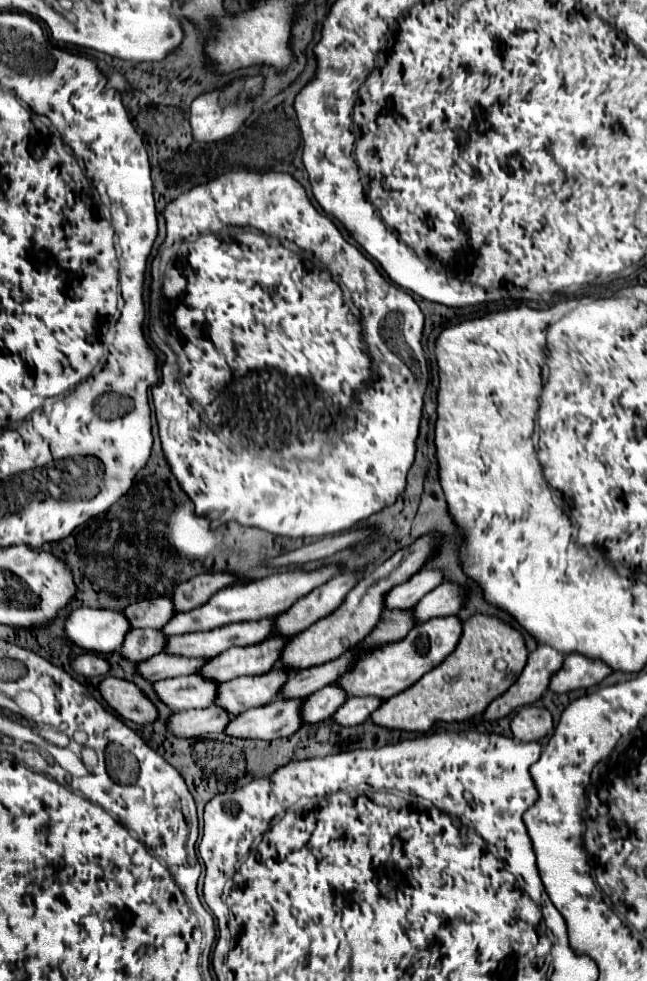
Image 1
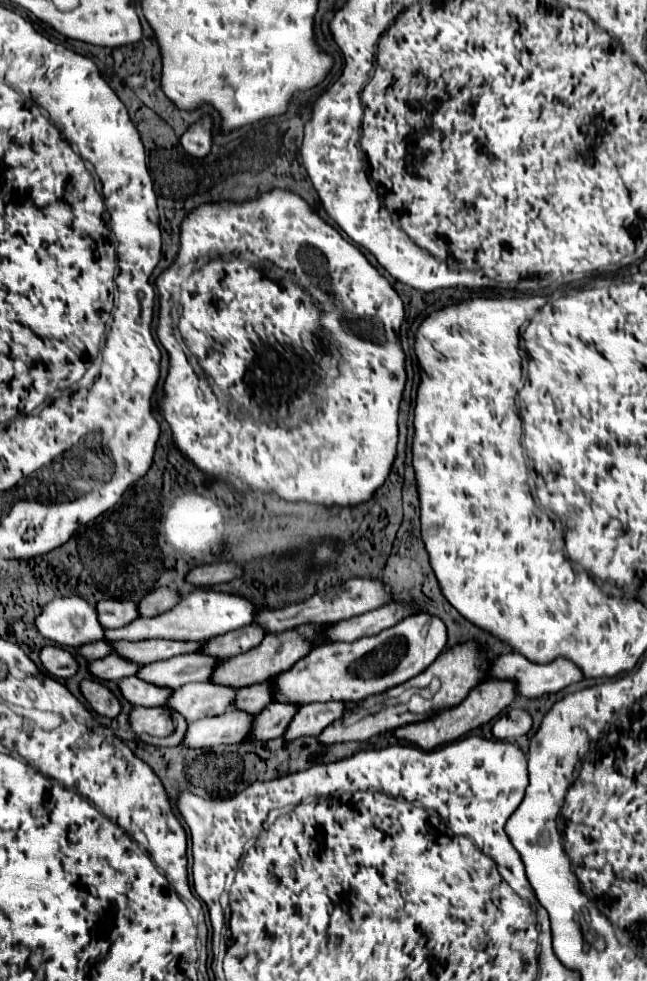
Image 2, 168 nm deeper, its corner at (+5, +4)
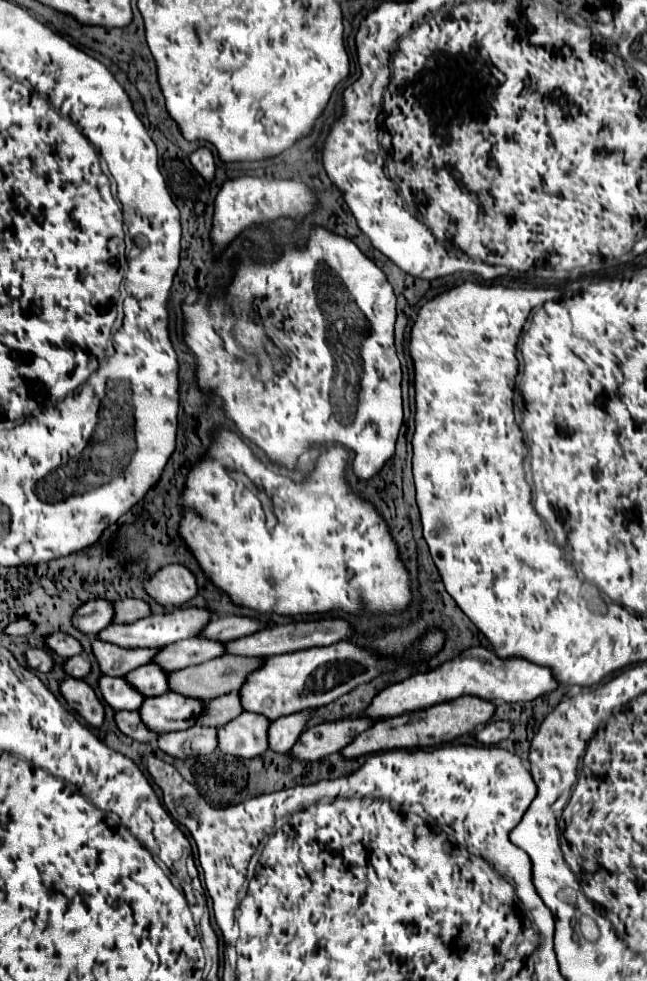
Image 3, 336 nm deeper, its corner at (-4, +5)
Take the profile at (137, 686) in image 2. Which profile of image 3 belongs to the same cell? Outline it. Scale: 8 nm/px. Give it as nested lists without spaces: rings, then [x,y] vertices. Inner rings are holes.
[[[103,675],[99,677],[99,689],[101,689],[101,699],[115,711],[121,709],[135,711],[145,701],[145,697],[139,697],[139,693],[135,693],[135,689],[131,689],[131,685],[127,685],[127,681],[123,679]]]

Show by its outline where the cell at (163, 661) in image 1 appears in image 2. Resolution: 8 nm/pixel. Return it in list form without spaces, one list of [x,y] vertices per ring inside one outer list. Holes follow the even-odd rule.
[[[116,654],[90,662],[90,672],[94,676],[98,676],[100,680],[122,680],[128,676],[136,676],[140,668],[142,666],[138,666],[126,658],[116,658]]]

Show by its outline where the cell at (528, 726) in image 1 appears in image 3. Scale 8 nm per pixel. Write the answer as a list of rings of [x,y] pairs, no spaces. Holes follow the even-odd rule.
[[[491,721],[483,729],[479,729],[473,737],[475,737],[475,741],[479,741],[483,745],[495,745],[495,743],[507,739],[509,735],[511,735],[511,725],[507,721]]]

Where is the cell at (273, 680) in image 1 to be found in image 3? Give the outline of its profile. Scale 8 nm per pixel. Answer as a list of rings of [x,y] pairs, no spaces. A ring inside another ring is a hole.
[[[163,693],[147,697],[137,713],[149,731],[163,735],[193,727],[195,717],[199,717],[199,705],[201,701],[187,701],[187,697],[179,697],[179,693]]]

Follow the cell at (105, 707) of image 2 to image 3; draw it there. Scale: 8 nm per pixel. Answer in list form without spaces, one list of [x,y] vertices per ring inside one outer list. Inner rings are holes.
[[[67,677],[61,685],[59,691],[63,699],[91,725],[91,727],[101,727],[103,725],[103,705],[97,699],[95,691],[81,679]]]

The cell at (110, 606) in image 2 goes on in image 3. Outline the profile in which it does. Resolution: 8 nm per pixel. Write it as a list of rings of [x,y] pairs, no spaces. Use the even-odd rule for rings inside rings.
[[[93,599],[83,603],[73,613],[73,627],[83,635],[95,635],[111,623],[111,603],[103,599]]]

